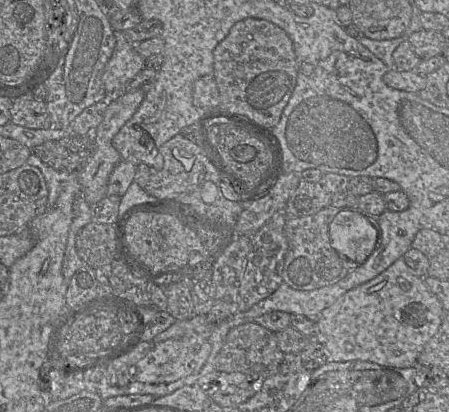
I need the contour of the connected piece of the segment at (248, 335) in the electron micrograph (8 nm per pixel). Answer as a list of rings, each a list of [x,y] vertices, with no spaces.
[[[248,322],[232,328],[215,358],[215,370],[220,372],[241,372],[251,382],[262,382],[265,378],[279,373],[284,354],[278,346],[276,333],[255,323]]]

